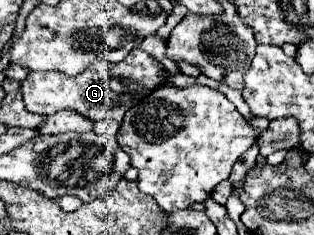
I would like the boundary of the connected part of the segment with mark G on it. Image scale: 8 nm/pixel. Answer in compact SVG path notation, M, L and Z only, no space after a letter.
M134 48L122 62L110 64L106 72L106 62L96 62L92 68L84 70L76 78L66 78L58 72L30 72L22 82L22 96L28 112L50 116L58 110L76 110L78 114L98 122L110 118L114 122L122 122L126 110L136 106L154 86L160 86L164 76L160 74L160 64L154 62L150 54L140 48Z

